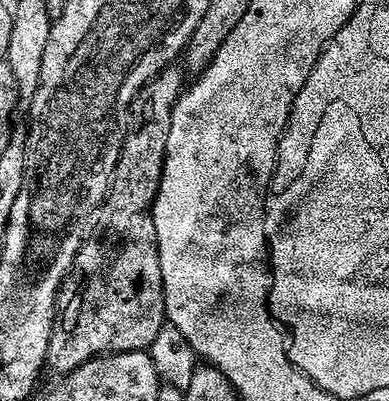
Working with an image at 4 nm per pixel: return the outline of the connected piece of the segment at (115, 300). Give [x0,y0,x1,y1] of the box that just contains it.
[45,64,187,375]

